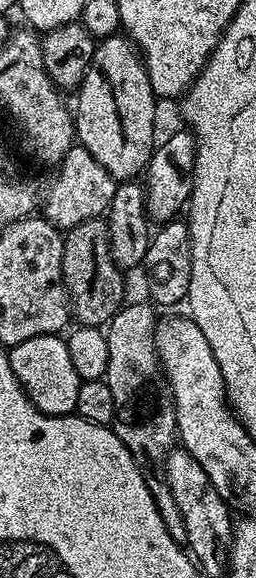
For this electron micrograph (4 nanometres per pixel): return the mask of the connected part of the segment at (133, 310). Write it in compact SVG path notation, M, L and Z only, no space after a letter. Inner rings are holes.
M123 304L116 316L105 326L104 332L108 339L108 371L104 380L116 403L113 431L122 440L124 447L128 447L134 462L142 469L148 491L152 491L156 507L164 519L164 527L168 527L174 541L182 543L186 539L184 519L172 499L172 491L166 482L166 470L159 461L176 445L176 407L170 390L170 380L166 378L162 365L158 362L155 345L156 309L153 304L145 304Z

